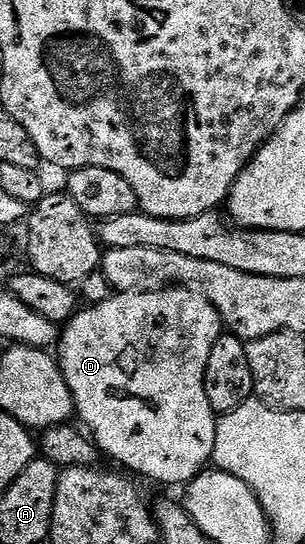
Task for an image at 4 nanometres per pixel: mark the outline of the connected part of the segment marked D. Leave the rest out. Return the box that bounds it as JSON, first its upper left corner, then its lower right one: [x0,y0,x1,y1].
[58,285,222,485]

